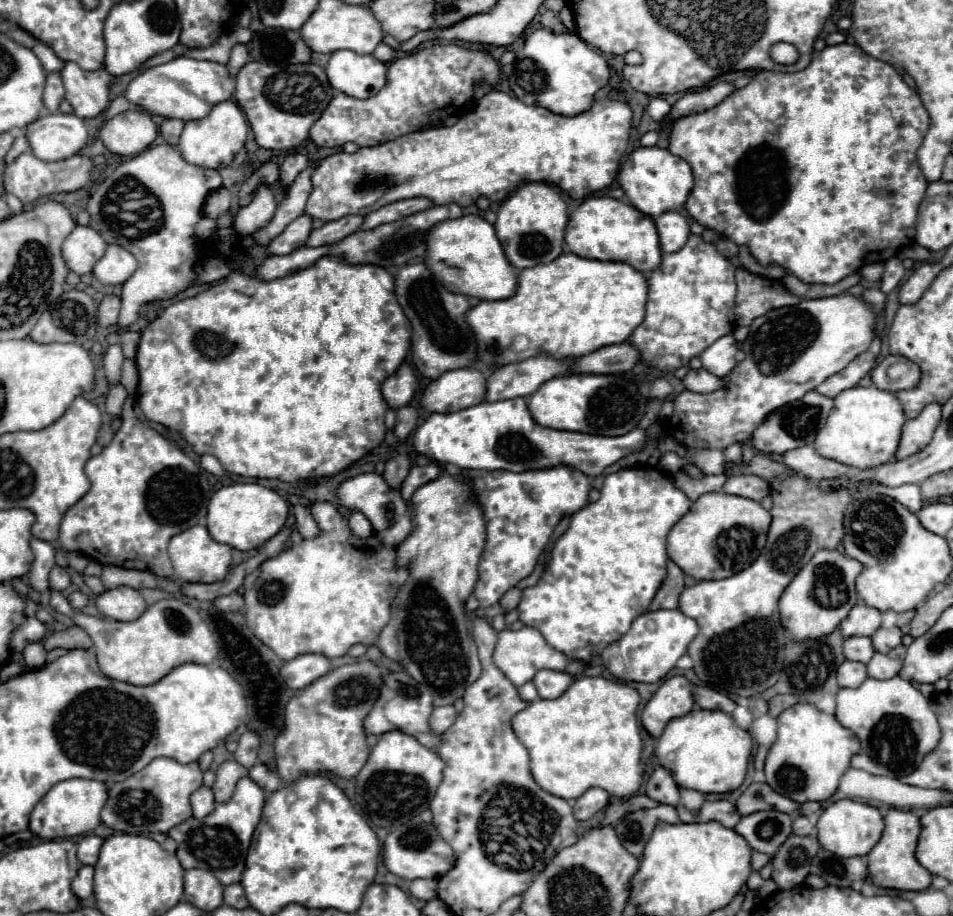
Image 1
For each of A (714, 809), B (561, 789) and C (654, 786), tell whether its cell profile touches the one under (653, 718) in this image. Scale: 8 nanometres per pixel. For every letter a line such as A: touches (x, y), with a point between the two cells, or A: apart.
A: apart
B: touches (638, 719)
C: apart

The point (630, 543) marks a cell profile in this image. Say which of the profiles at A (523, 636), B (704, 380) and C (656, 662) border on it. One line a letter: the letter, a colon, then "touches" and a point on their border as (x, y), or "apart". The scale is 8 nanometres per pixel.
A: touches (547, 641)
B: apart
C: touches (621, 637)

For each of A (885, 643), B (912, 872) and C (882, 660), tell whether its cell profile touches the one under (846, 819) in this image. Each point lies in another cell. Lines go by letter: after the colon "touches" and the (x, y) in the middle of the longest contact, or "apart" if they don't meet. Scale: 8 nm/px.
A: apart
B: touches (880, 836)
C: apart

